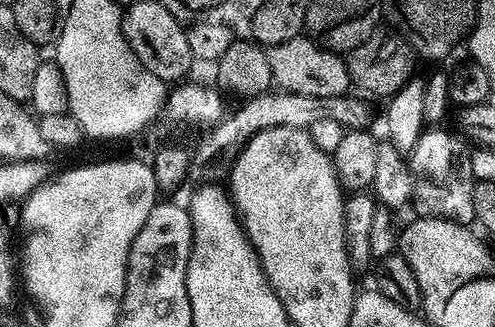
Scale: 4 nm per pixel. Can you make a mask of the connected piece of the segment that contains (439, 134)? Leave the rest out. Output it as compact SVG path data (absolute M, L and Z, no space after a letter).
M427 127L424 128L423 134L417 139L417 147L413 147L413 151L409 154L409 164L411 167L411 177L415 180L415 186L411 189L411 199L409 202L410 208L415 208L414 211L420 217L440 217L446 221L455 221L459 225L470 226L476 220L473 211L473 189L477 182L473 173L473 163L471 162L472 150L469 148L468 142L462 136L450 133L449 130L443 129L444 127Z

